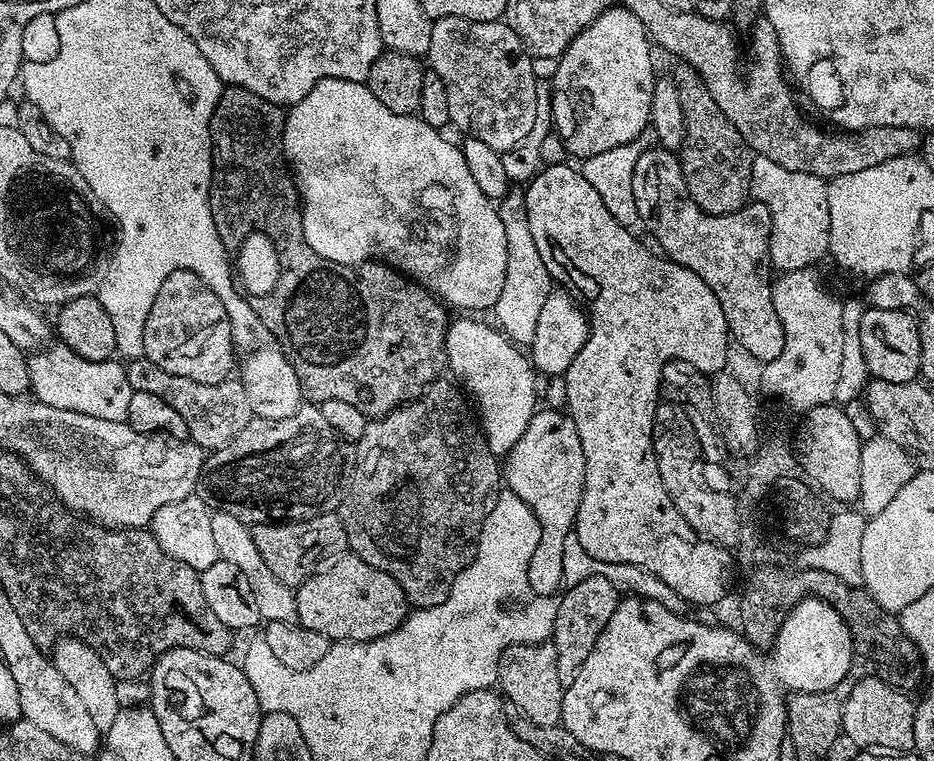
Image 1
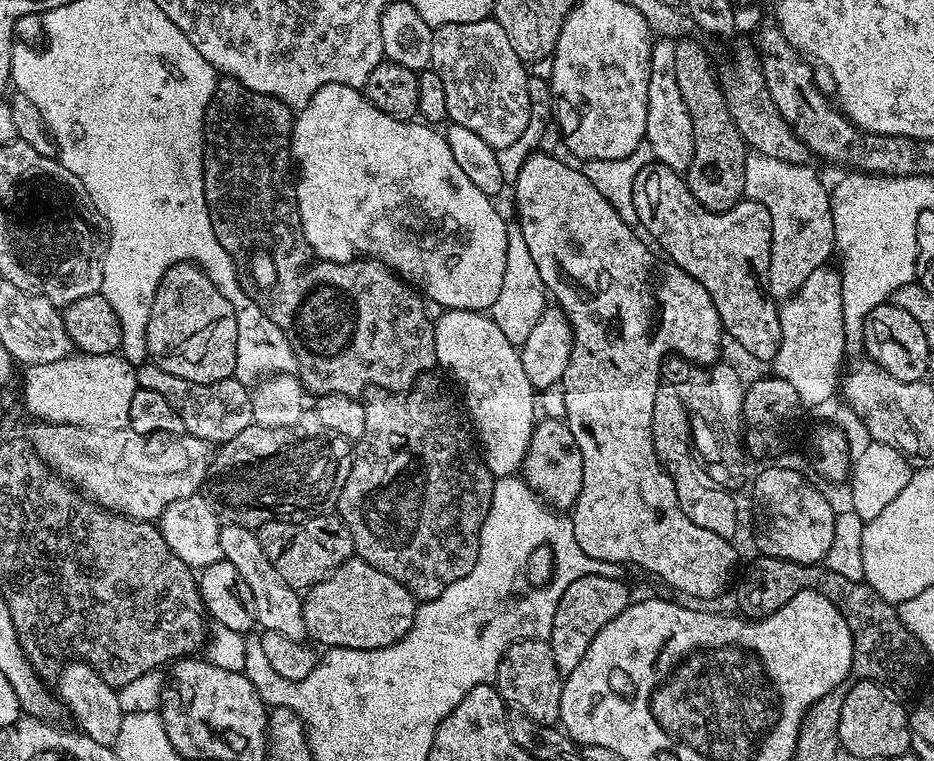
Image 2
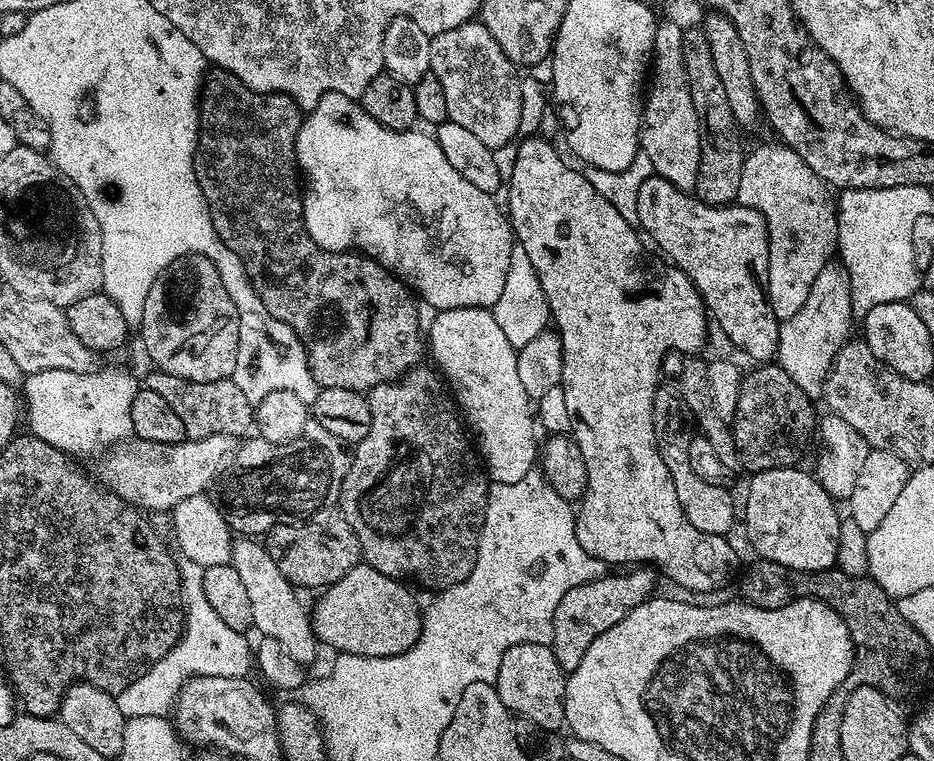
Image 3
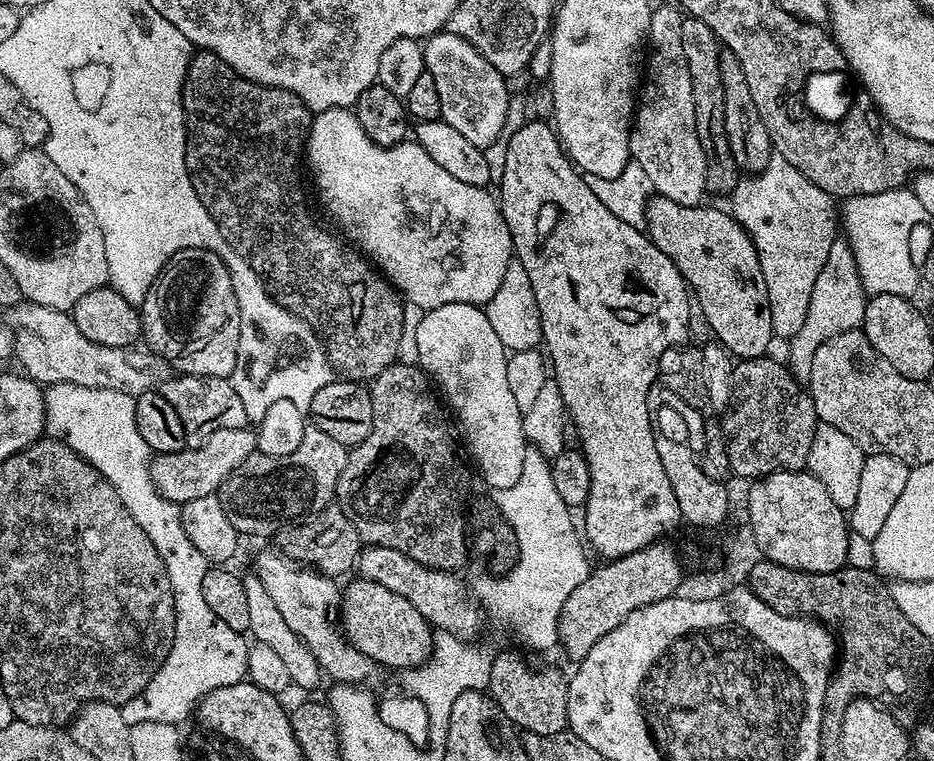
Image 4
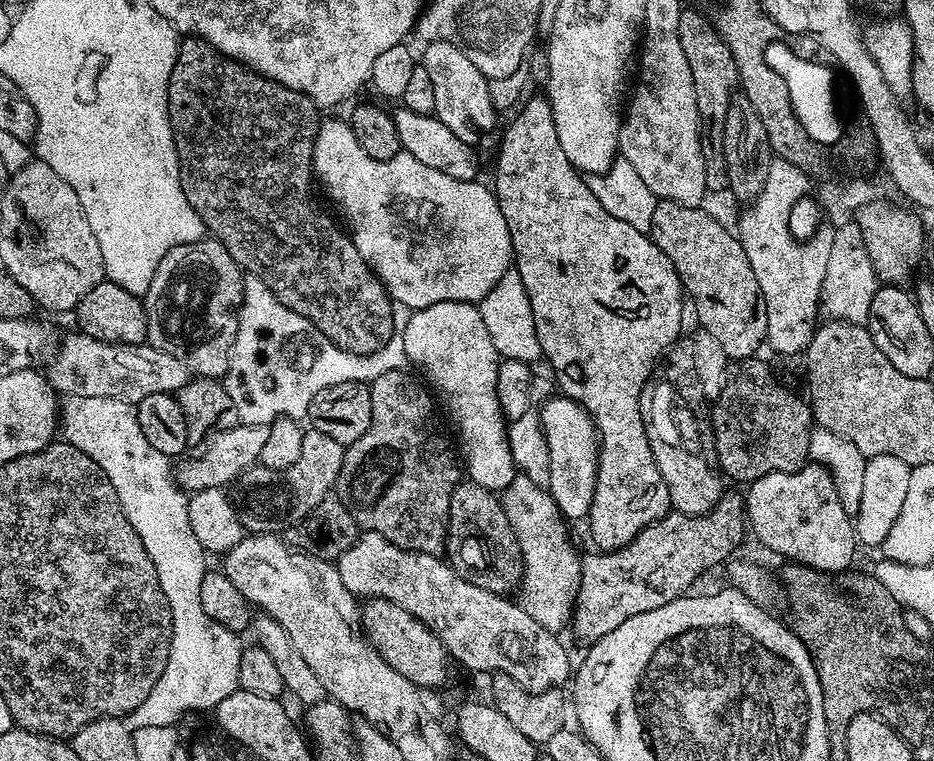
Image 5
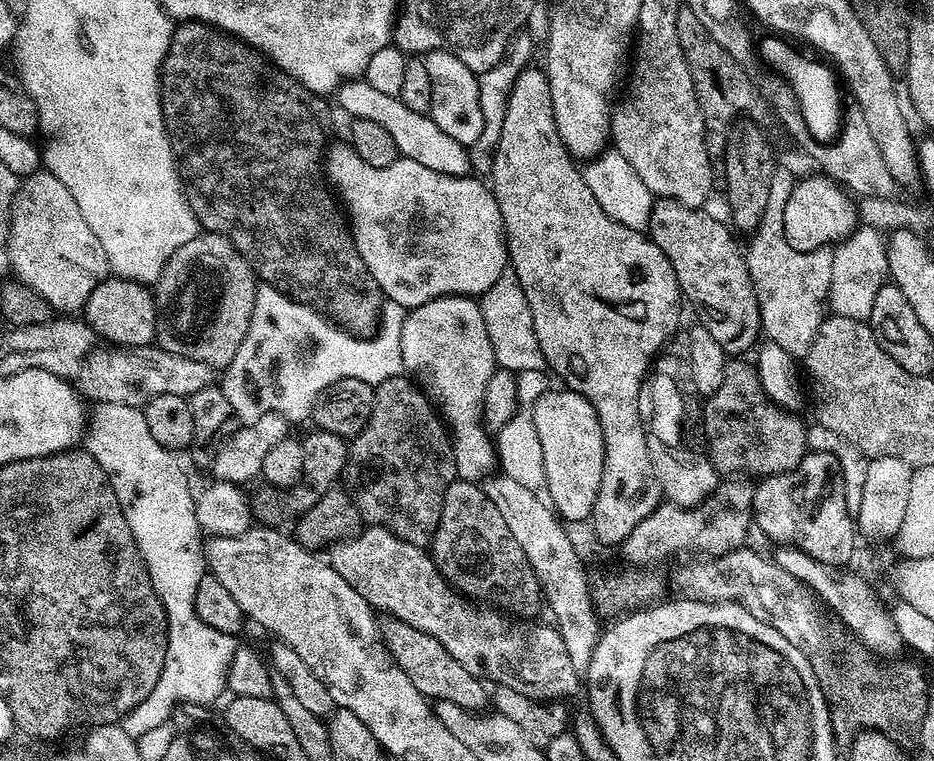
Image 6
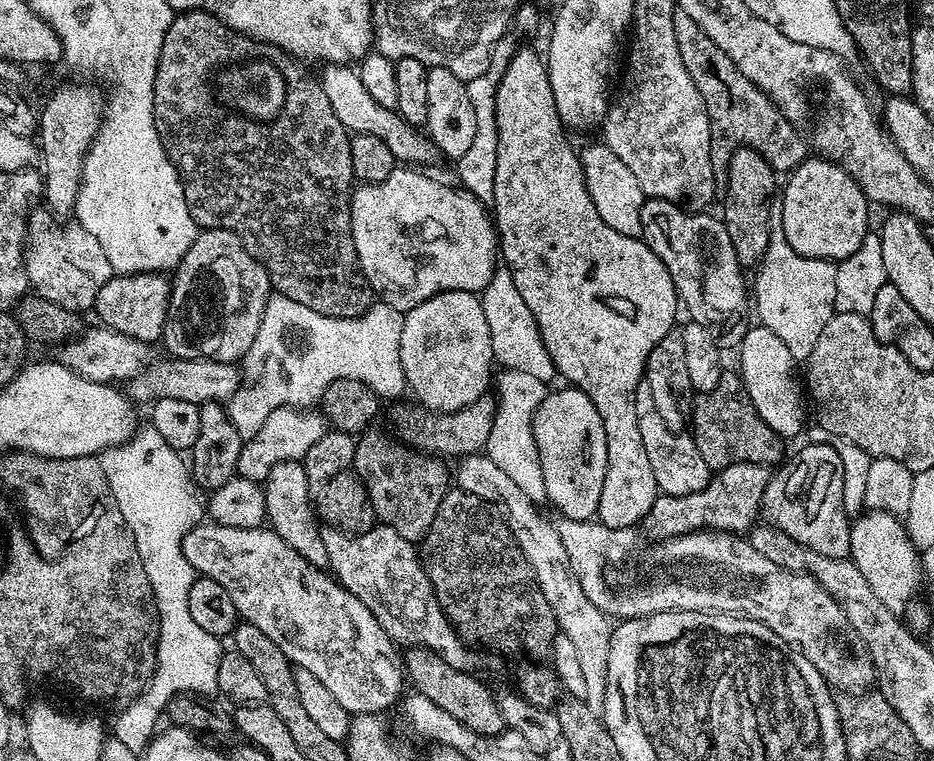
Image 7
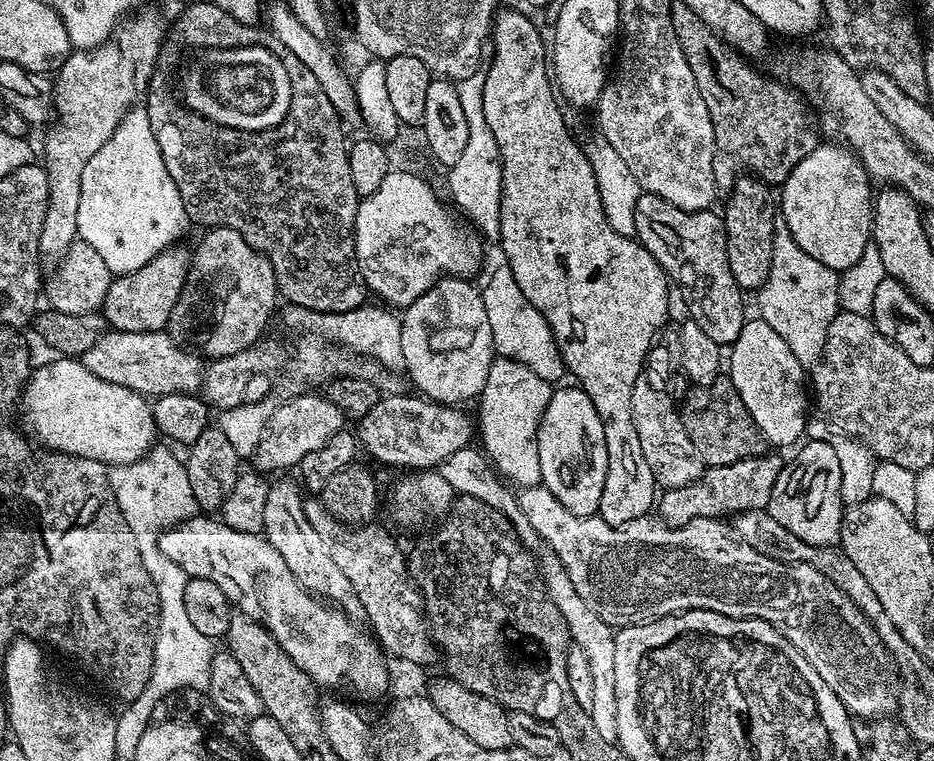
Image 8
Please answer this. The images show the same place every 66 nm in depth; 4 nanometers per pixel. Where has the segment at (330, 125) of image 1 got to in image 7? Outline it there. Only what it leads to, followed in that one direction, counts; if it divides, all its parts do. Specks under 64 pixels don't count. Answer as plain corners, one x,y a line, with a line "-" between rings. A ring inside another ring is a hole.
398,166
377,184
361,183
352,194
352,237
360,268
373,293
403,313
437,292
483,293
498,267
496,225
485,201
424,172
427,171

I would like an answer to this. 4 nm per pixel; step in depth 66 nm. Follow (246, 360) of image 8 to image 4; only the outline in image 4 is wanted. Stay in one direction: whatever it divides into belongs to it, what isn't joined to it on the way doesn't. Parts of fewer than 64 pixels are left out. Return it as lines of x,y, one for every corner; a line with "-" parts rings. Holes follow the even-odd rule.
21,302
7,309
3,313
3,323
12,331
14,356
26,373
29,380
35,380
41,386
70,382
74,386
90,386
91,388
106,388
108,390
122,390
131,396
141,396
144,392
153,391
164,383
170,375
168,361
152,350
139,352
139,347
119,348
118,346
98,346
98,342
90,342
78,330
68,312
59,312
50,306

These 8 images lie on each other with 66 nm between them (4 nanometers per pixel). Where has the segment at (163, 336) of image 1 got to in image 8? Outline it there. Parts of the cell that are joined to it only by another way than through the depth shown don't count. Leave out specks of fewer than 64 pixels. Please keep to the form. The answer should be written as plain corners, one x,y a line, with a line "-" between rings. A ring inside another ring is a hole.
217,226
207,229
203,235
196,252
194,248
191,253
186,282
170,314
166,331
185,348
195,350
208,358
238,354
265,335
264,327
276,308
276,300
278,301
274,266
270,266
270,262
261,252
253,250
246,238
238,234
238,230

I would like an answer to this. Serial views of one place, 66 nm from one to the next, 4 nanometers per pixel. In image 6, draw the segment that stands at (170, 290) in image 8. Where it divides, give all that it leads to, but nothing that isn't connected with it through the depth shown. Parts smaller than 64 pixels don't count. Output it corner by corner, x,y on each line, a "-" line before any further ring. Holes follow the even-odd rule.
112,274
107,280
102,280
98,286
94,286
90,298
82,309
82,319
84,323
92,327
97,337
103,341
109,340
109,345
121,348
146,348
156,338
156,297
151,287

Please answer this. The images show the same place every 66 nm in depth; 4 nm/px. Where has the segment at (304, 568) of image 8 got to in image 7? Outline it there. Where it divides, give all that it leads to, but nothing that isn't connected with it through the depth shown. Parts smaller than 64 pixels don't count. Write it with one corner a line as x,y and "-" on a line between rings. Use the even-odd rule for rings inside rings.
283,460
278,466
270,470
268,477
262,482
264,489
264,515
272,531
277,532
293,550
303,558
307,564
324,570
328,568
326,546
322,546
321,525
314,511
313,501
308,500
310,485
303,463
299,460

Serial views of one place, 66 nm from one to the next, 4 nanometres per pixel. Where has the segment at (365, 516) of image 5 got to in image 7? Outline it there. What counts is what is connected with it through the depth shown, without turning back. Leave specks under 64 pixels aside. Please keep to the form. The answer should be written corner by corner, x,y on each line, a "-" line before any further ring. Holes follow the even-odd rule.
365,431
357,439
352,468
364,483
368,505
374,510
377,521
398,530
402,538
419,542
430,530
434,514
438,514
438,506
450,487
450,468
435,455
421,454
372,431

